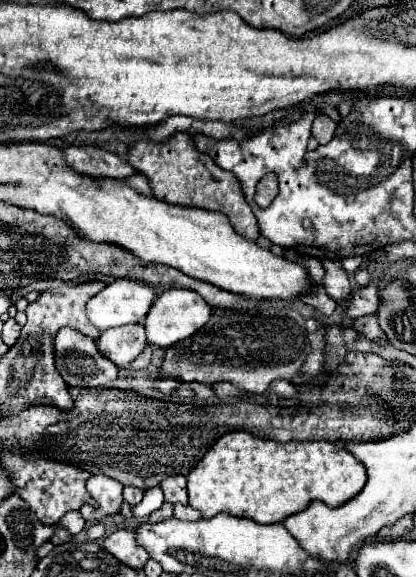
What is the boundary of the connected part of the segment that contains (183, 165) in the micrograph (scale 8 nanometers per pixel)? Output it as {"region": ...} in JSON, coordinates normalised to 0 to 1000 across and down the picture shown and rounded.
{"region":[[[425,231],[411,237],[401,248],[373,248],[373,244],[329,244],[310,258],[310,276],[305,276],[334,300],[353,303],[363,310],[363,324],[377,345],[401,348],[411,355],[435,355],[435,359],[474,359],[474,362],[498,362],[498,366],[526,366],[550,376],[560,397],[603,418],[618,418],[627,411],[623,404],[623,386],[613,383],[613,373],[599,359],[599,352],[584,341],[584,328],[575,321],[575,310],[560,300],[546,300],[507,272],[483,265],[464,237],[445,237],[440,231]]]}

